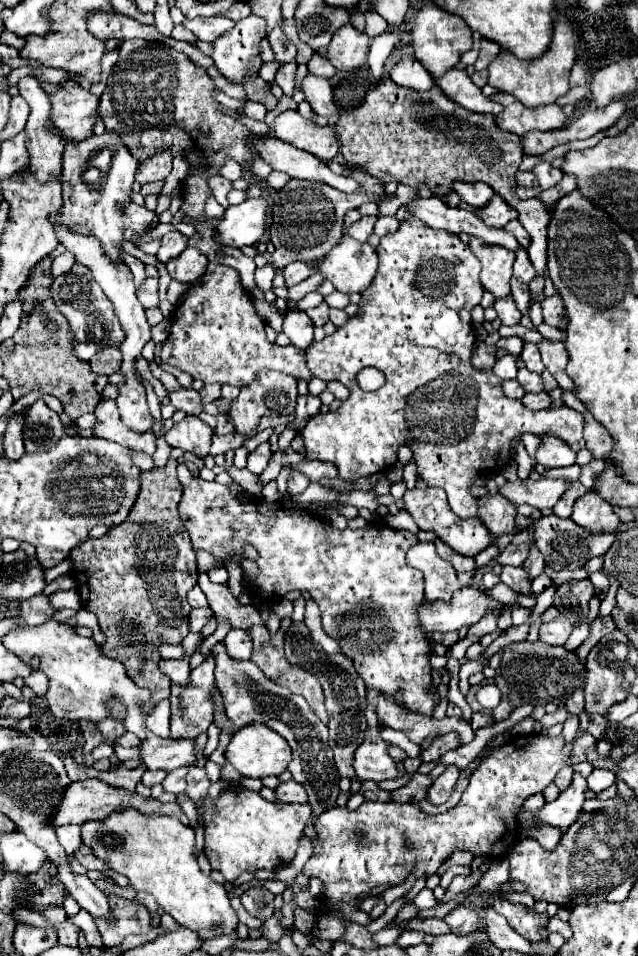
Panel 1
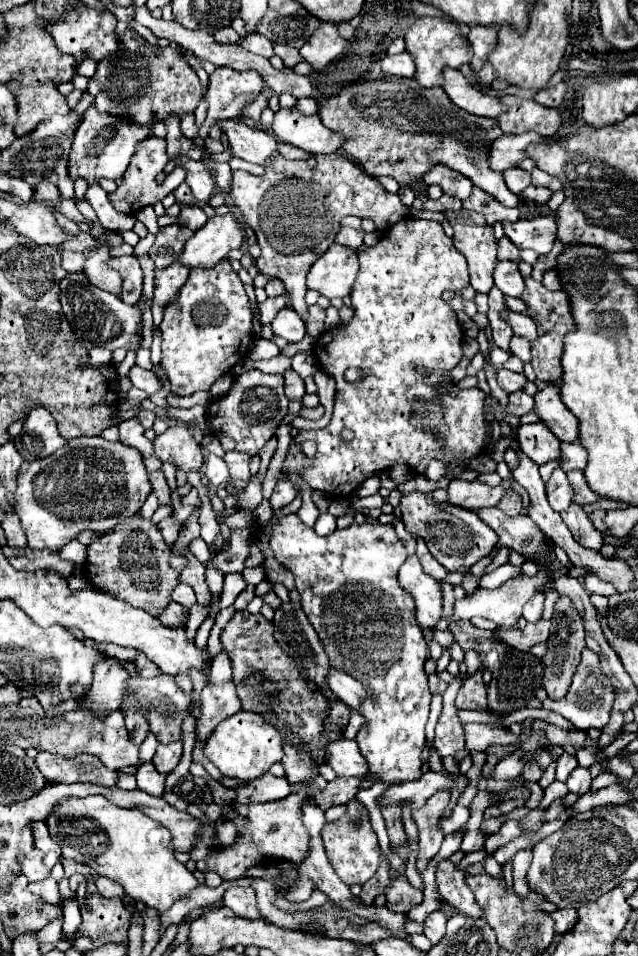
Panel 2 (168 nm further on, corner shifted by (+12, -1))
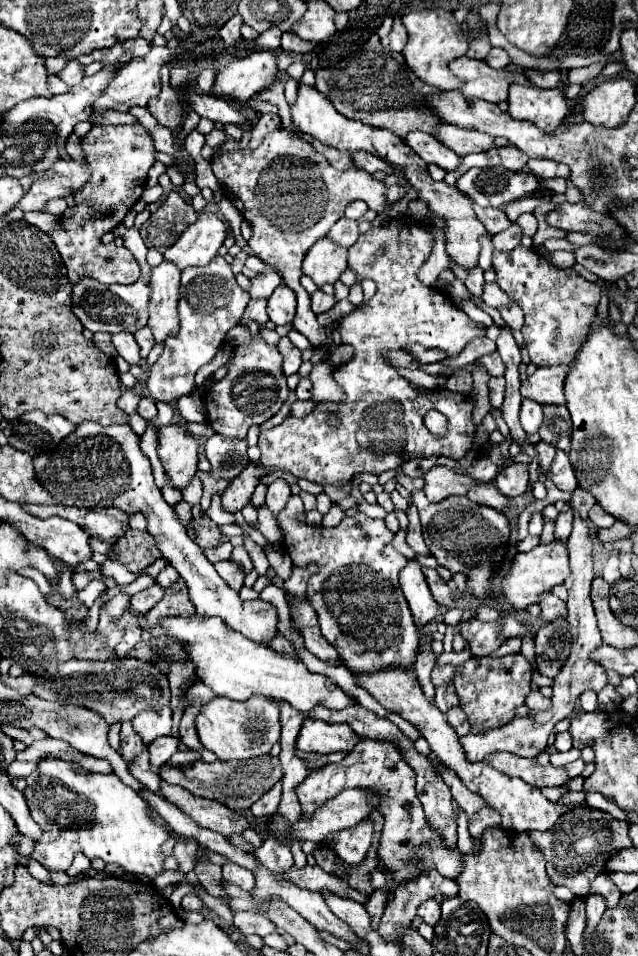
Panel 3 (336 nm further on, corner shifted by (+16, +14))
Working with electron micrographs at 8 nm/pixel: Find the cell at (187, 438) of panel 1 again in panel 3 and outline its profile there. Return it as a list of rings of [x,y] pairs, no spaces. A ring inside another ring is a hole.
[[[178,425],[158,429],[158,457],[174,489],[184,489],[198,471],[198,441]]]

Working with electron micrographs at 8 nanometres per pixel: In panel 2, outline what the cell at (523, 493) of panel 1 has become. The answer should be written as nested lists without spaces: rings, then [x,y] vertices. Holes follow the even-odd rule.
[[[452,480],[448,486],[448,502],[460,508],[486,508],[486,506],[496,506],[502,496],[506,494],[508,486],[498,484],[498,486],[488,486],[482,484],[480,480]]]

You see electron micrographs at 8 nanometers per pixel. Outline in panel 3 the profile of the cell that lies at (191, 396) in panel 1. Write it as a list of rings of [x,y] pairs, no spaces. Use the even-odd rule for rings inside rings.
[[[116,333],[116,335],[112,335],[112,345],[116,347],[118,355],[124,357],[130,365],[142,365],[138,345],[136,345],[132,333]]]

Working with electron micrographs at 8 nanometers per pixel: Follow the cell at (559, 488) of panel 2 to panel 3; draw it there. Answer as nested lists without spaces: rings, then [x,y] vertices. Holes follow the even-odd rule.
[[[538,441],[534,447],[536,447],[538,459],[540,459],[540,467],[542,467],[542,469],[548,469],[550,463],[552,463],[552,459],[554,459],[554,455],[556,455],[556,449],[550,447],[550,445],[544,443],[544,441]]]

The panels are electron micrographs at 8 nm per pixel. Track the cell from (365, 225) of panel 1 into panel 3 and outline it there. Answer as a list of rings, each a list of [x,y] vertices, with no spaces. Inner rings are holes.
[[[342,217],[330,229],[328,239],[334,241],[336,245],[340,245],[340,247],[346,247],[346,249],[352,247],[358,241],[358,223],[352,221],[352,219],[348,219],[348,217]]]

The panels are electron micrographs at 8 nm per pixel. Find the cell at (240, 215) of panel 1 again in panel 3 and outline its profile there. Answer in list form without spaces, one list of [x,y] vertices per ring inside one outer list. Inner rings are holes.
[[[200,213],[198,221],[190,225],[180,239],[164,253],[166,261],[186,267],[208,265],[214,255],[218,255],[220,245],[228,235],[228,225],[216,213]]]

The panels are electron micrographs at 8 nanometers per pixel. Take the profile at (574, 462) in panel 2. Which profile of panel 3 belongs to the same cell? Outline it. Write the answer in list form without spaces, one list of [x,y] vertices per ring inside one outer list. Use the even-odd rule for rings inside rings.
[[[542,405],[542,409],[544,409],[544,425],[540,425],[538,433],[540,439],[568,453],[572,421],[566,405]]]

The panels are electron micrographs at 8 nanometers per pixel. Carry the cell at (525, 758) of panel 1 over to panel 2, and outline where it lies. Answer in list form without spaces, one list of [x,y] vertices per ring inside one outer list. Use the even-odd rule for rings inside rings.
[[[350,800],[346,814],[340,820],[328,822],[322,828],[322,838],[324,838],[328,860],[344,884],[348,884],[348,886],[360,884],[362,886],[376,874],[376,870],[378,870],[378,840],[376,840],[376,832],[372,830],[368,810],[364,804],[360,804],[358,800]]]

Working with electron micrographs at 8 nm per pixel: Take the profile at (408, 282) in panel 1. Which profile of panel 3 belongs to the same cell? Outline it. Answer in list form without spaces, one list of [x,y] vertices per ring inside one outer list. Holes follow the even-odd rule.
[[[394,219],[386,227],[370,229],[360,235],[358,243],[348,249],[348,265],[356,271],[358,277],[362,279],[374,279],[376,283],[376,295],[368,301],[364,301],[360,307],[356,307],[352,313],[348,313],[342,323],[340,323],[340,333],[342,333],[342,343],[350,343],[354,347],[354,357],[344,363],[342,367],[334,369],[336,381],[342,385],[346,391],[346,401],[340,405],[328,405],[328,403],[318,403],[306,417],[296,419],[296,417],[286,417],[280,425],[262,431],[260,433],[260,461],[250,463],[230,485],[220,493],[222,497],[222,509],[228,513],[240,511],[246,503],[250,503],[250,497],[254,493],[254,487],[258,481],[266,475],[258,469],[264,467],[276,467],[280,471],[288,471],[298,479],[308,479],[320,485],[334,485],[342,487],[352,481],[354,475],[368,471],[374,475],[380,475],[382,471],[388,469],[398,469],[402,463],[414,457],[432,457],[432,455],[444,455],[450,459],[464,459],[468,451],[476,447],[474,443],[474,433],[476,425],[472,421],[472,409],[474,401],[472,397],[452,393],[452,391],[428,391],[428,393],[416,393],[406,379],[398,375],[398,371],[382,357],[382,349],[402,349],[408,343],[420,343],[424,347],[436,347],[448,353],[448,357],[456,357],[466,343],[470,343],[472,337],[486,337],[486,327],[480,323],[470,321],[470,317],[454,307],[446,295],[434,287],[428,287],[416,279],[416,271],[422,267],[422,263],[428,259],[432,251],[432,239],[430,233],[416,225],[414,221],[408,219]],[[384,247],[386,253],[382,257],[374,257],[376,249]],[[436,409],[448,419],[448,429],[442,437],[432,435],[426,425],[424,425],[424,415],[426,411]],[[336,415],[338,417],[338,427],[328,425],[328,417]]]

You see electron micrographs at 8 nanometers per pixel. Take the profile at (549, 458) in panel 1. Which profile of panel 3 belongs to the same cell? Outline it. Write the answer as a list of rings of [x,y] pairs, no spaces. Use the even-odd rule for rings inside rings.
[[[524,399],[522,407],[520,407],[520,425],[522,425],[522,429],[528,435],[538,433],[540,423],[542,423],[542,405],[536,403],[536,401]]]

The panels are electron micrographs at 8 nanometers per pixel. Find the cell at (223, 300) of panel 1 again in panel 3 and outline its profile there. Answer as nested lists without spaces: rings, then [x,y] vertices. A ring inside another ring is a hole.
[[[216,255],[206,267],[188,267],[182,271],[178,303],[180,333],[166,341],[162,357],[150,367],[146,379],[146,389],[154,401],[174,403],[194,389],[196,371],[214,359],[218,347],[226,341],[226,333],[240,323],[248,301],[250,295],[236,283],[222,255]]]

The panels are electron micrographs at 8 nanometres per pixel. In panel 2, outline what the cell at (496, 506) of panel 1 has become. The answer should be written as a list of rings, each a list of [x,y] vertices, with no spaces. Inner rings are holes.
[[[508,490],[506,496],[500,500],[498,508],[506,514],[506,516],[518,516],[522,510],[522,498],[520,494],[516,494],[514,490]]]

